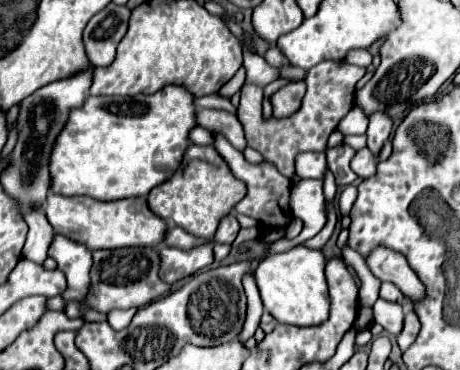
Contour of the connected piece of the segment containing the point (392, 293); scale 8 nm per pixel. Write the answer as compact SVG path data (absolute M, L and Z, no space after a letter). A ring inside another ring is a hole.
M383 282L383 284L381 284L381 290L379 290L379 298L401 304L401 302L403 302L403 292L399 292L399 288L395 288L395 284Z

